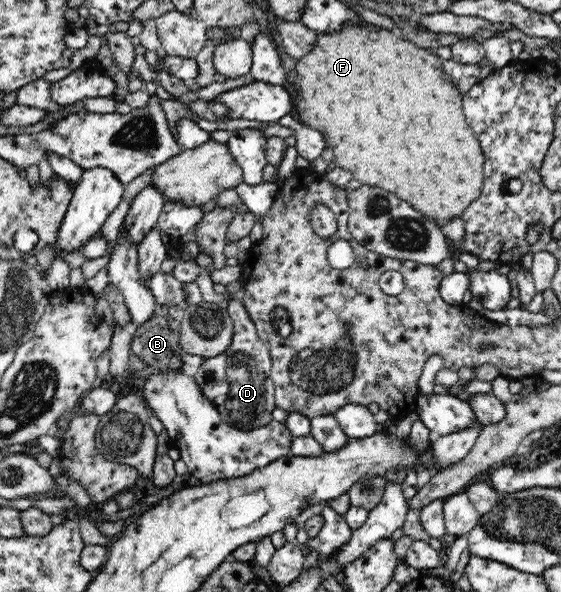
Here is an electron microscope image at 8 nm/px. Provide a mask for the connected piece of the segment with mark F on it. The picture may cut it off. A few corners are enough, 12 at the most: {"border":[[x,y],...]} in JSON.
{"border":[[366,21],[297,60],[335,163],[439,225],[485,157],[442,59]]}

